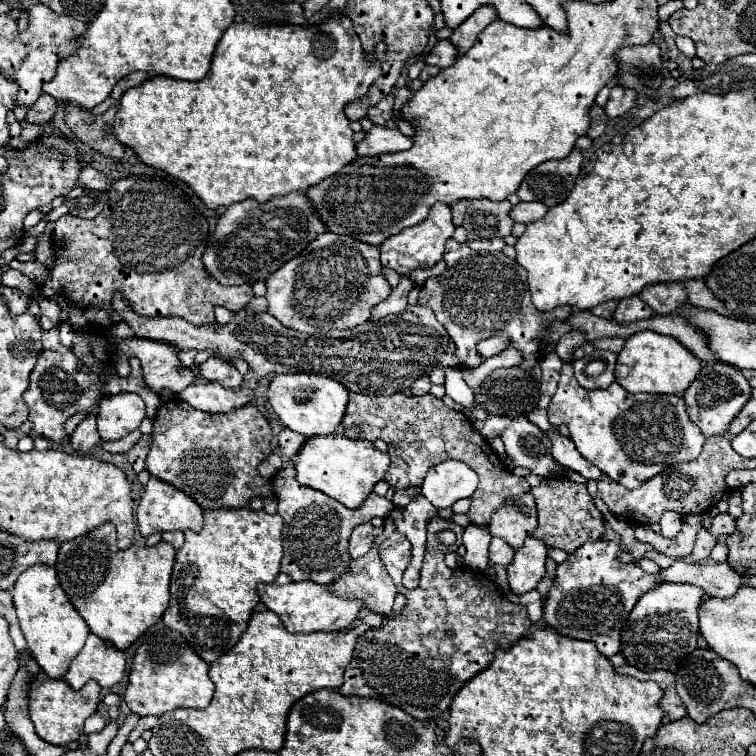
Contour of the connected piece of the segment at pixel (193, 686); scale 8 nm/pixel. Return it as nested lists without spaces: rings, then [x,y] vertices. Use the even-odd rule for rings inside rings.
[[[157,621],[139,641],[123,699],[127,707],[141,717],[163,715],[177,707],[203,709],[213,697],[213,681],[209,679],[207,669],[209,665],[191,651],[191,645],[179,631],[173,631],[165,627],[163,621]]]

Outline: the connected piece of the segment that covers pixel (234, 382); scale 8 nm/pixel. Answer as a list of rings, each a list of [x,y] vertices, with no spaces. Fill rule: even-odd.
[[[209,357],[205,363],[201,363],[199,373],[211,383],[219,383],[227,389],[237,389],[243,383],[243,375],[235,369],[235,365],[221,357]]]

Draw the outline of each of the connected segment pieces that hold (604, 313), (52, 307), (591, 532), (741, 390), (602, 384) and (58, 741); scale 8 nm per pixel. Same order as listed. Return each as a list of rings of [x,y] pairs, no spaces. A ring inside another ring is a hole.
[[[611,299],[611,301],[605,301],[605,303],[597,305],[597,307],[593,307],[593,309],[591,309],[591,313],[601,318],[611,318],[613,315],[613,311],[615,311],[615,307],[617,307],[617,304],[618,300],[615,299]]]
[[[43,299],[43,301],[39,301],[39,307],[41,307],[41,317],[39,317],[41,327],[43,327],[45,331],[57,327],[57,325],[59,325],[61,307],[59,307],[55,301],[51,301],[51,299]]]
[[[565,475],[557,477],[543,477],[537,487],[531,487],[531,493],[537,503],[537,515],[539,525],[533,537],[543,539],[549,547],[559,547],[567,553],[573,553],[581,543],[595,541],[605,531],[605,521],[599,509],[593,505],[591,495],[587,493],[587,487],[581,483],[575,483],[567,479]]]
[[[717,359],[715,363],[707,363],[701,367],[697,379],[683,393],[683,399],[687,403],[687,411],[693,423],[699,425],[705,437],[711,437],[711,435],[719,435],[727,431],[731,419],[741,411],[741,407],[751,399],[751,395],[753,395],[753,389],[743,377],[741,369]]]
[[[595,349],[591,355],[573,361],[575,377],[585,389],[605,389],[615,381],[617,353]]]
[[[39,671],[29,687],[29,717],[35,725],[35,733],[51,745],[67,745],[71,741],[77,741],[83,733],[83,721],[95,713],[99,699],[101,687],[95,681],[87,681],[81,691],[75,691],[65,679],[51,679]]]

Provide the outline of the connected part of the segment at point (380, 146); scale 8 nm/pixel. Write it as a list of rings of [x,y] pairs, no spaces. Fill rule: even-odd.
[[[373,127],[367,131],[365,139],[357,145],[357,155],[361,157],[375,157],[375,155],[385,155],[385,153],[397,153],[411,149],[413,139],[405,137],[399,129],[389,129],[389,127]]]

